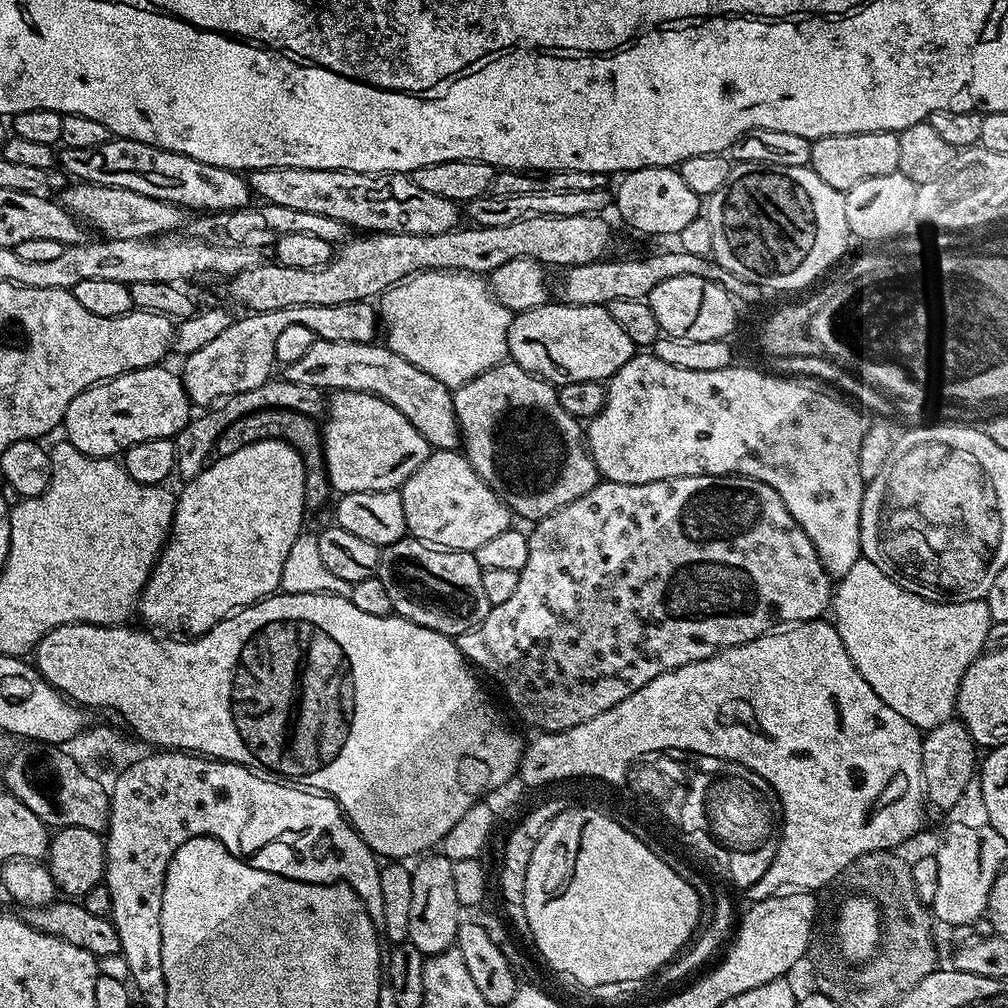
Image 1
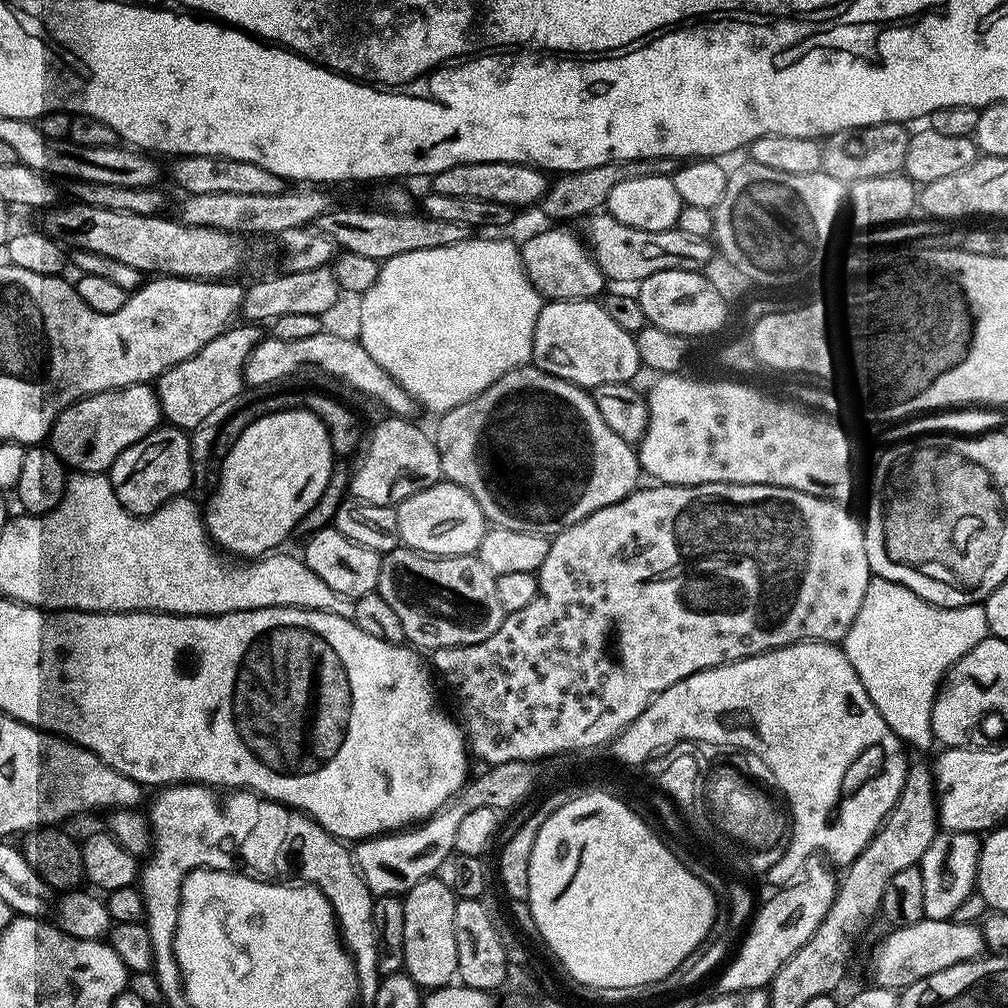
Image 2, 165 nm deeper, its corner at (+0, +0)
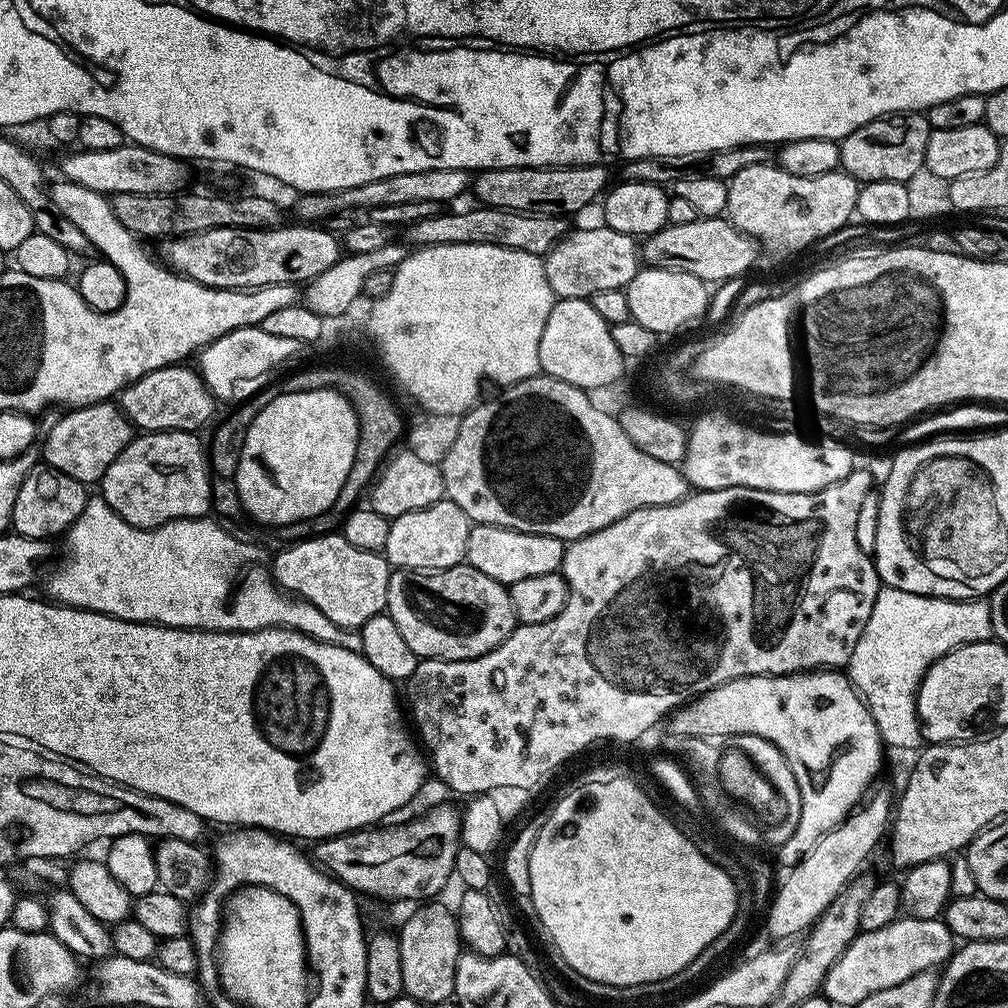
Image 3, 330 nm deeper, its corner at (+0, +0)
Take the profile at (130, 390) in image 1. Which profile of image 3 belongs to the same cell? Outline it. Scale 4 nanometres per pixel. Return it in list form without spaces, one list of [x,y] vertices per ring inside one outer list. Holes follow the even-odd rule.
[[[105,402],[102,404],[87,404],[85,408],[73,408],[65,411],[57,419],[53,428],[47,429],[48,436],[42,440],[42,460],[45,465],[54,470],[62,470],[62,474],[70,474],[70,478],[80,480],[86,486],[95,485],[106,474],[110,462],[122,454],[124,447],[134,439],[134,429],[132,423],[124,417],[123,412],[115,403]]]

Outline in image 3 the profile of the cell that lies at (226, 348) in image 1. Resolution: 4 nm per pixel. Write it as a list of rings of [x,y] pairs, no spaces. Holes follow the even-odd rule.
[[[183,363],[168,364],[164,368],[154,370],[142,378],[138,378],[128,388],[124,389],[118,397],[118,407],[124,417],[132,423],[133,429],[141,433],[146,432],[195,432],[213,419],[212,411],[218,407],[212,392],[204,384],[199,371],[195,367],[184,368]]]

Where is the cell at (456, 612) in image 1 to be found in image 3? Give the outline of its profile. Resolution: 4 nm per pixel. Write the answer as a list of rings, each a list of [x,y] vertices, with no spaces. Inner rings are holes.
[[[467,562],[435,570],[389,571],[386,615],[403,628],[416,657],[429,660],[478,658],[497,648],[518,623],[507,587]]]

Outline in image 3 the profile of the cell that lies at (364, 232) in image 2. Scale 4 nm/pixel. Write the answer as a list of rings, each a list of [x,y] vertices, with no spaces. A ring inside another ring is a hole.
[[[475,207],[468,208],[465,212],[441,210],[437,216],[422,218],[416,224],[407,225],[403,229],[405,236],[403,239],[409,245],[420,248],[450,246],[458,243],[486,243],[489,246],[517,248],[527,254],[543,257],[566,235],[566,227],[564,228],[566,220],[562,216],[543,216],[537,212],[515,212],[509,208]]]

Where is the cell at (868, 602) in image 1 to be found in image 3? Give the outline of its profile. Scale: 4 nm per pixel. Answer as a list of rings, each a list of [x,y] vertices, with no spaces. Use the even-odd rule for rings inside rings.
[[[881,587],[878,598],[874,598],[874,610],[870,610],[870,618],[866,618],[866,630],[862,630],[862,638],[858,638],[858,646],[854,646],[854,654],[850,654],[848,659],[846,675],[852,681],[852,687],[864,697],[878,726],[878,734],[889,749],[919,749],[925,743],[920,729],[920,715],[916,713],[916,691],[920,689],[922,678],[939,656],[963,644],[993,639],[991,609],[991,603],[984,598],[947,600],[941,596],[923,596],[897,588]]]

